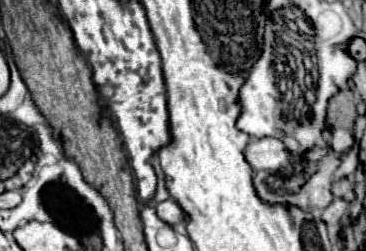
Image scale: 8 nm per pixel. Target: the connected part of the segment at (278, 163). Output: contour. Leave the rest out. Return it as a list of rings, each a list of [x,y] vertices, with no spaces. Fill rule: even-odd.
[[[252,138],[246,146],[246,160],[254,170],[280,170],[294,164],[294,154],[278,138]]]

